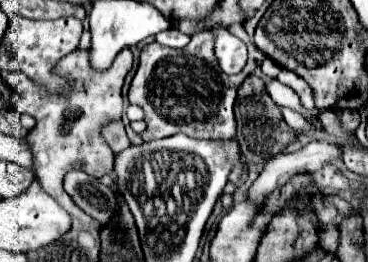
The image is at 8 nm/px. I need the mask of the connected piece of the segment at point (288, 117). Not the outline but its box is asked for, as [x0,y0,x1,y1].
[282,107,316,133]

